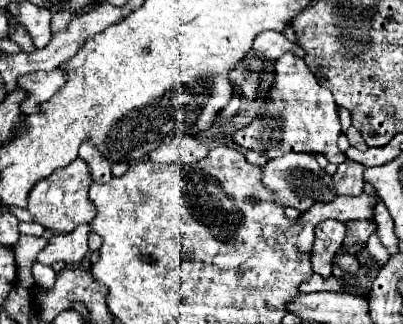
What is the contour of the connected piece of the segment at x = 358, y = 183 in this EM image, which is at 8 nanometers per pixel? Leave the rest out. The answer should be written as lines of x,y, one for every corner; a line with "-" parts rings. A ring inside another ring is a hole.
346,159
342,165
338,165
338,171
332,176
336,197
340,197
340,195
350,195
350,197
362,195
362,189
364,189
362,171
364,171
364,167
352,159

